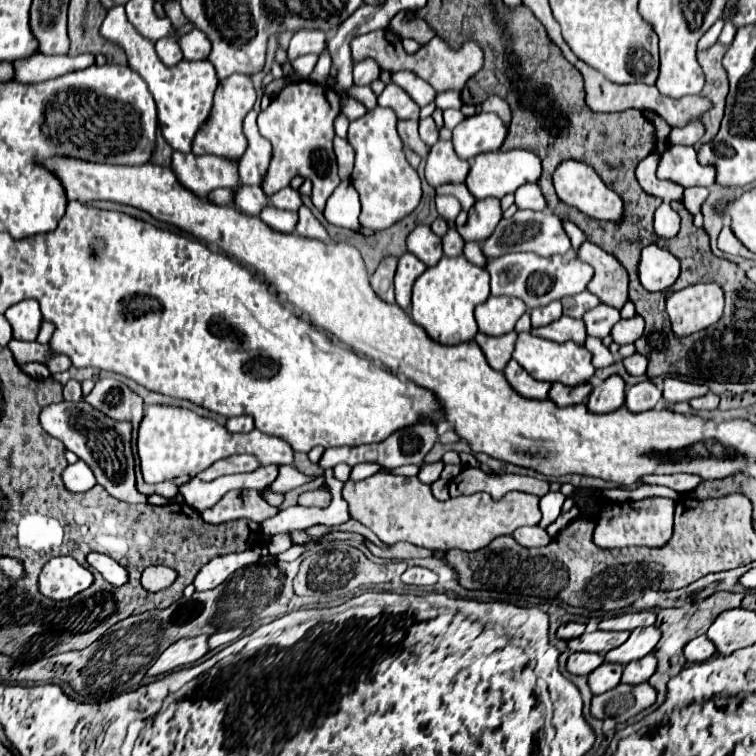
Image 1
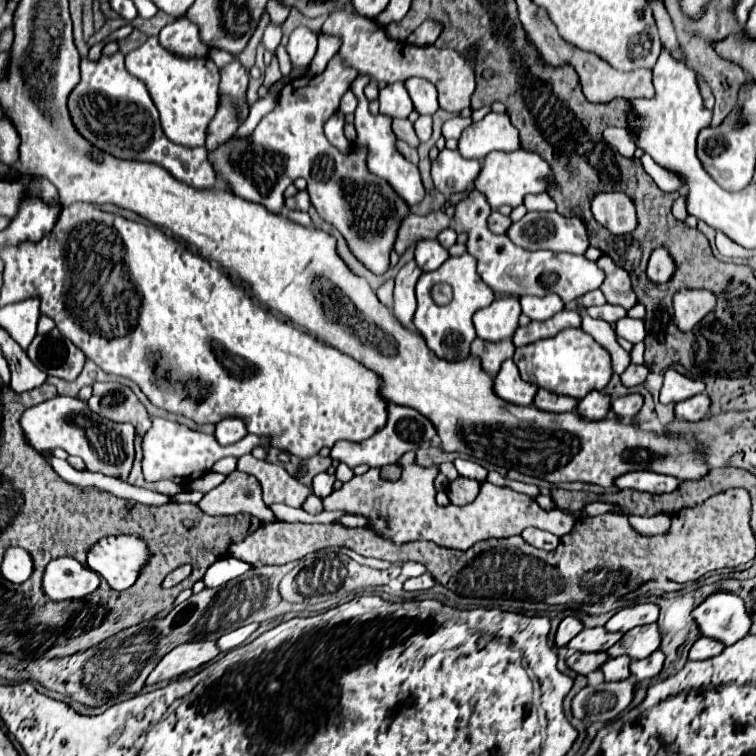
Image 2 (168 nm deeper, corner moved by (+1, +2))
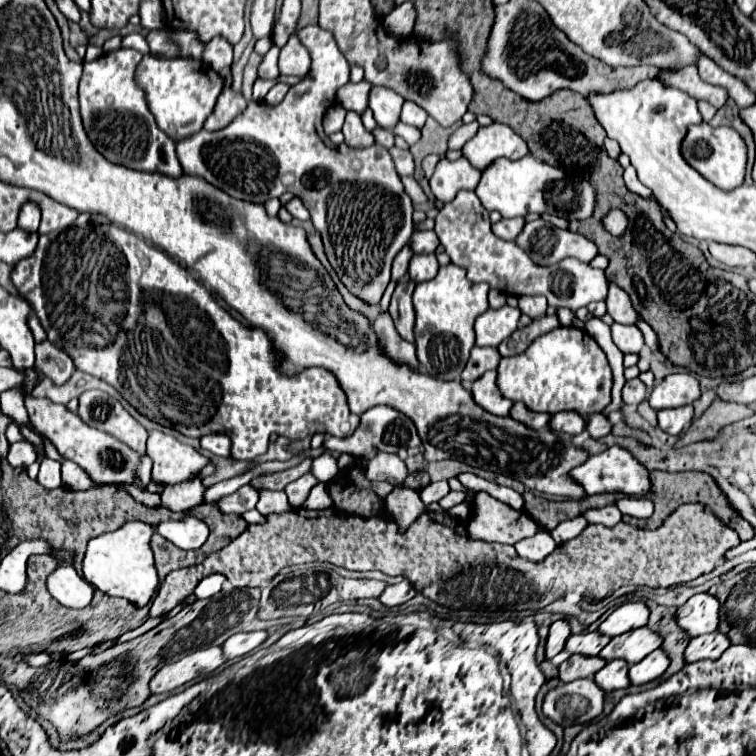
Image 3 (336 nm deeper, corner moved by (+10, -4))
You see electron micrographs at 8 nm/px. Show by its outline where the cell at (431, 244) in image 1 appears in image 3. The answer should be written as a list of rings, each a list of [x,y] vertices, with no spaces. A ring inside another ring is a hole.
[[[430,253],[430,255],[414,255],[412,261],[410,261],[408,275],[416,283],[430,281],[430,279],[434,279],[434,275],[438,275],[438,267],[440,265],[438,265],[434,253]]]

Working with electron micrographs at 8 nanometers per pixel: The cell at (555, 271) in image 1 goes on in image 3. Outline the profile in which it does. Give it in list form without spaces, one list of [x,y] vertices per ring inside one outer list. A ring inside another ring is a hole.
[[[462,191],[454,197],[454,201],[446,203],[444,209],[436,215],[434,233],[444,245],[454,265],[464,267],[468,271],[468,279],[472,283],[486,281],[490,287],[500,291],[510,291],[514,295],[544,295],[550,307],[568,307],[572,311],[586,307],[592,301],[604,301],[608,295],[610,281],[606,279],[602,269],[592,269],[590,265],[578,259],[566,259],[558,265],[540,267],[532,263],[532,259],[516,245],[504,239],[498,239],[490,229],[490,213],[482,207],[478,195],[474,191]]]

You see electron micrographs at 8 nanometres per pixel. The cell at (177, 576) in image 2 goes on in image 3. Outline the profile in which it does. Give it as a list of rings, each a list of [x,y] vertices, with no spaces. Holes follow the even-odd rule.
[[[686,503],[678,507],[656,531],[646,531],[638,527],[630,527],[626,523],[618,523],[614,527],[604,527],[604,525],[588,525],[578,537],[562,543],[556,547],[554,553],[550,553],[544,561],[540,563],[530,563],[524,561],[522,557],[516,555],[516,549],[510,545],[502,543],[486,543],[486,541],[476,541],[466,535],[464,521],[458,517],[452,517],[448,513],[430,513],[424,511],[406,531],[404,535],[398,531],[398,525],[392,519],[386,517],[358,517],[358,515],[348,515],[342,511],[306,511],[306,509],[290,509],[286,513],[272,513],[266,517],[264,523],[258,525],[248,525],[246,531],[234,539],[230,545],[220,549],[218,553],[212,553],[206,561],[202,561],[196,567],[186,567],[170,573],[150,607],[148,617],[162,617],[170,609],[174,609],[178,603],[182,603],[186,597],[190,597],[196,589],[196,585],[212,575],[220,573],[224,575],[234,587],[260,587],[262,583],[274,579],[280,569],[288,565],[300,565],[300,563],[332,563],[336,567],[344,567],[350,571],[382,571],[386,575],[400,575],[408,579],[418,593],[424,597],[450,607],[450,609],[474,609],[474,611],[484,611],[484,609],[510,609],[510,611],[538,611],[552,601],[560,599],[566,595],[570,589],[572,581],[572,591],[582,595],[584,599],[592,601],[602,601],[614,593],[614,589],[620,589],[622,585],[648,585],[648,587],[672,587],[678,583],[688,583],[704,573],[710,573],[722,555],[736,547],[740,543],[738,535],[722,521],[718,521],[704,505],[692,505]]]

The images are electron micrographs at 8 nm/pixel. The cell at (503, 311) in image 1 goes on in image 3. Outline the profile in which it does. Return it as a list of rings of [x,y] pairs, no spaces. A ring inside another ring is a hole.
[[[508,305],[500,309],[488,309],[476,319],[476,345],[480,347],[496,347],[506,337],[510,337],[518,329],[520,309],[512,309]]]

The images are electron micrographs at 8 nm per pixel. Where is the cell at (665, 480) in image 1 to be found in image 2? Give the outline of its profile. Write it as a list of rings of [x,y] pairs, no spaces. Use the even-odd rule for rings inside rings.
[[[633,471],[627,475],[621,475],[615,485],[619,489],[637,489],[637,491],[647,491],[647,493],[671,493],[679,489],[681,481],[671,475],[661,475],[661,473],[651,473],[651,471]]]

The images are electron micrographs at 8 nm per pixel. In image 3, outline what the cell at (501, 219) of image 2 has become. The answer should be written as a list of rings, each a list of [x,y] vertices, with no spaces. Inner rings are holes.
[[[512,217],[512,219],[500,219],[498,223],[492,225],[492,231],[500,237],[500,239],[506,239],[506,241],[514,241],[522,229],[526,225],[526,219],[524,217]]]

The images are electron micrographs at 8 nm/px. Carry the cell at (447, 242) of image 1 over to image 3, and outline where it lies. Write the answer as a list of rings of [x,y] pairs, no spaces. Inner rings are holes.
[[[414,231],[410,237],[412,253],[434,253],[440,245],[434,231]]]

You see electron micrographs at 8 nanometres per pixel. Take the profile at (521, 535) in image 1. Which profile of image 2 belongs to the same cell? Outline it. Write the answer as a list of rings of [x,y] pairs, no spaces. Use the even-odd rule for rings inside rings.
[[[527,527],[521,535],[523,535],[523,539],[525,539],[529,545],[533,545],[533,547],[537,547],[537,549],[547,549],[547,551],[551,551],[551,549],[555,549],[555,547],[559,545],[559,537],[555,537],[555,535],[549,533],[549,531],[543,531],[543,529]]]

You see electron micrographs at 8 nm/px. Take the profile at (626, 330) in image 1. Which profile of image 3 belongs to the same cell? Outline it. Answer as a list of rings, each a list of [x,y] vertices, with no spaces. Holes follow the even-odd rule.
[[[612,325],[612,339],[618,345],[622,353],[640,353],[644,347],[644,337],[642,331],[636,325]]]

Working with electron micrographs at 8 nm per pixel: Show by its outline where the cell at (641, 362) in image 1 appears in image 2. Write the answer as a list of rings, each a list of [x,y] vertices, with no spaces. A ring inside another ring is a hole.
[[[631,363],[631,365],[621,373],[621,381],[623,381],[623,385],[633,387],[633,385],[643,383],[645,377],[647,377],[647,373],[649,373],[649,369],[647,369],[645,365],[633,365],[633,363]]]

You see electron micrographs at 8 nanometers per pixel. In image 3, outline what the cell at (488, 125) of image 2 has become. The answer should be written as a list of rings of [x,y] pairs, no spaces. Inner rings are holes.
[[[492,123],[488,127],[480,127],[476,137],[472,137],[464,145],[462,153],[478,171],[484,171],[500,157],[506,157],[512,161],[522,159],[528,153],[528,145],[510,127],[502,123]]]

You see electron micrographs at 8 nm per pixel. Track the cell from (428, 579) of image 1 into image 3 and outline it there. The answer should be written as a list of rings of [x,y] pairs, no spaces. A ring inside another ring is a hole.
[[[404,579],[404,581],[396,583],[396,585],[388,585],[378,599],[380,599],[380,603],[386,605],[386,607],[396,607],[396,605],[406,603],[406,601],[412,599],[414,595],[416,595],[414,587]]]

